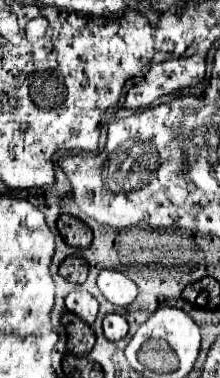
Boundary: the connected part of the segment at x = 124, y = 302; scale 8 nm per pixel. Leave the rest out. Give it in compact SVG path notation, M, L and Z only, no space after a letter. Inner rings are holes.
M101 270L97 286L103 292L103 296L115 306L129 306L137 298L135 282L117 270Z

